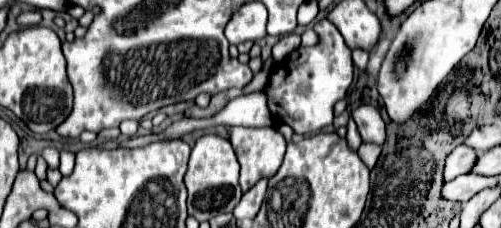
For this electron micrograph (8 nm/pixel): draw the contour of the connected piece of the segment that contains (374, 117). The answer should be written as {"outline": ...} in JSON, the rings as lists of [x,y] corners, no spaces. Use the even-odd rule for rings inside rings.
{"outline":[[[364,104],[364,106],[356,108],[352,112],[352,118],[354,118],[356,126],[358,126],[358,132],[360,132],[362,140],[384,144],[384,140],[386,140],[386,124],[384,124],[384,120],[380,118],[380,112],[374,106]]]}

